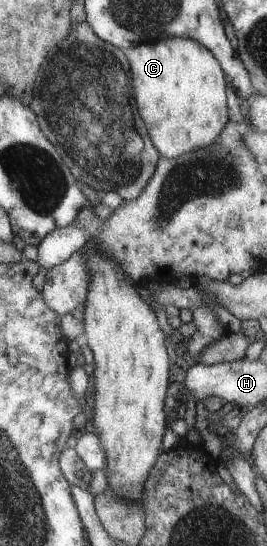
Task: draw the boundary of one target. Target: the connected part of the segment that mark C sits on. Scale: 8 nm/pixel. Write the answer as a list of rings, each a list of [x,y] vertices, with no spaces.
[[[172,37],[134,45],[124,53],[130,65],[135,105],[140,105],[139,116],[144,117],[148,137],[159,156],[174,159],[219,140],[229,117],[224,101],[226,75],[222,75],[223,69],[210,50],[192,39]]]

